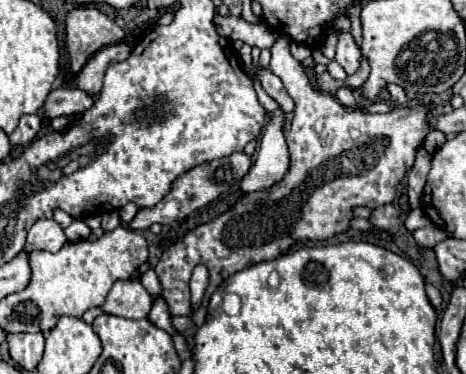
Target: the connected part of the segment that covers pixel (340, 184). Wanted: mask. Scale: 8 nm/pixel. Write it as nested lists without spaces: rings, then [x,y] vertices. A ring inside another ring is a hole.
[[[279,37],[271,47],[271,73],[277,75],[289,97],[295,101],[293,123],[285,133],[291,165],[285,177],[269,189],[243,195],[229,211],[209,223],[189,231],[163,251],[155,273],[163,285],[163,295],[171,315],[191,315],[199,327],[207,307],[191,307],[189,279],[197,265],[209,269],[207,303],[221,281],[233,273],[261,261],[277,259],[289,247],[303,241],[325,241],[351,229],[353,209],[361,205],[381,207],[393,203],[399,179],[413,167],[417,145],[425,139],[427,107],[395,107],[391,113],[347,111],[337,99],[313,89],[301,63],[289,53],[287,37]]]

